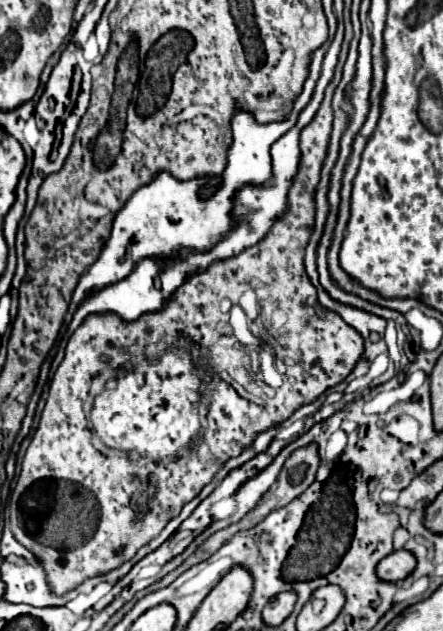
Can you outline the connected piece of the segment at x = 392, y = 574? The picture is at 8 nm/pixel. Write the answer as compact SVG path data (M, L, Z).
M400 548L380 560L378 576L388 582L398 582L398 580L404 580L414 570L414 566L416 566L414 554L410 554L410 550Z

